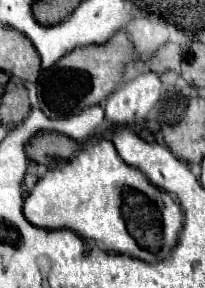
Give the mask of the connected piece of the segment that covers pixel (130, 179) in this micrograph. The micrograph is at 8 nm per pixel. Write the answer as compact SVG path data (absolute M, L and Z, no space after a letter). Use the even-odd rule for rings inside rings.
M98 140L90 146L86 146L84 150L80 150L76 156L72 156L62 168L48 170L48 174L36 182L34 190L26 198L24 216L30 224L34 224L38 228L46 228L46 230L68 228L86 240L94 240L94 242L102 244L102 248L108 252L128 254L128 256L134 256L144 262L158 262L160 254L142 250L126 230L120 208L122 208L124 194L128 194L130 190L150 194L150 200L162 212L162 224L164 224L162 254L168 256L168 252L176 246L178 234L182 230L182 208L176 204L176 200L168 192L158 190L140 170L128 166L116 154L114 144L108 140ZM84 206L86 206L88 214L92 214L92 218L82 218Z

